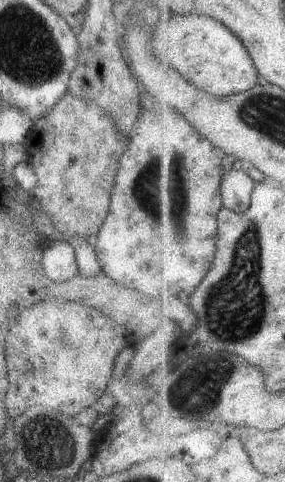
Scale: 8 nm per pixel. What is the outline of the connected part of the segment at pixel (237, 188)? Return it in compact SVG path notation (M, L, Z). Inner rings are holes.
M234 166L223 173L222 196L225 208L242 213L249 209L257 181L246 172L246 166Z

